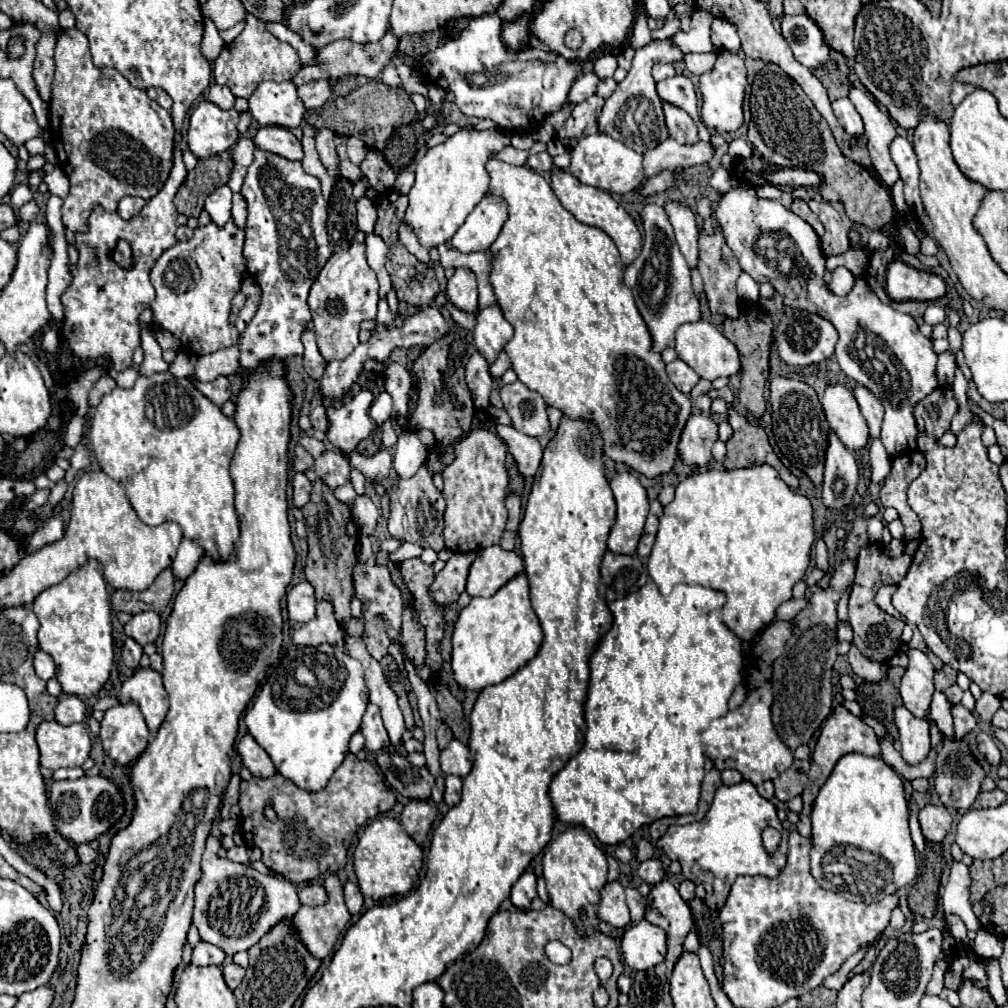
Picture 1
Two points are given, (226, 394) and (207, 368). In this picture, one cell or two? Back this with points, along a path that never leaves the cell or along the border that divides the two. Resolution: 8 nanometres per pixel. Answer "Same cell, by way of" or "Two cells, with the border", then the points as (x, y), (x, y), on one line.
Two cells, with the border (193, 379), (199, 380), (203, 383), (208, 383), (216, 380), (218, 376), (227, 377)

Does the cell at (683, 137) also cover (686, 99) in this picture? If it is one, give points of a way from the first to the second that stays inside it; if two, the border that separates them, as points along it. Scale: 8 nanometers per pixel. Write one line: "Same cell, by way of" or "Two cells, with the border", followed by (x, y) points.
Two cells, with the border (662, 104), (672, 104), (672, 106), (677, 106), (678, 108), (684, 110), (684, 112), (687, 112), (699, 126), (699, 137), (701, 139)

